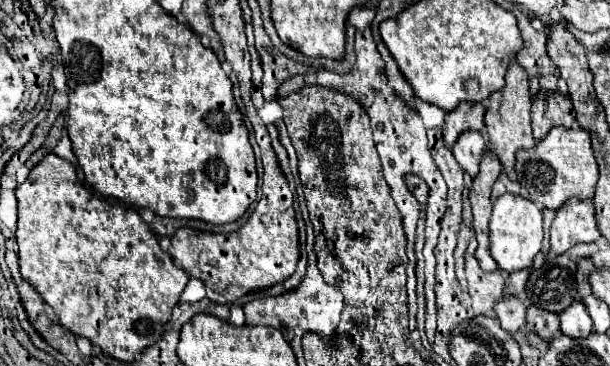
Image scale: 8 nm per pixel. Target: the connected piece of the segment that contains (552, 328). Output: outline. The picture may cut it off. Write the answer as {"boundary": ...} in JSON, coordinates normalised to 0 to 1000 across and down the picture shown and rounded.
{"boundary":[[[866,839],[866,855],[862,855],[862,888],[869,899],[869,910],[879,910],[889,932],[902,932],[915,904],[915,861],[908,855],[895,855],[882,839]]]}

